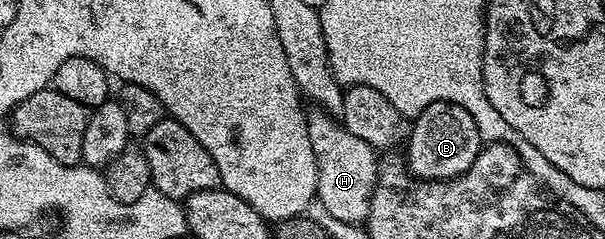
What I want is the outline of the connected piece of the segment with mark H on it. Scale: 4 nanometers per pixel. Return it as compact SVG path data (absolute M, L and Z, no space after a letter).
M320 108L307 115L310 144L316 161L316 198L318 206L336 222L360 222L368 217L370 200L376 187L378 154L366 140L358 140L335 117Z

